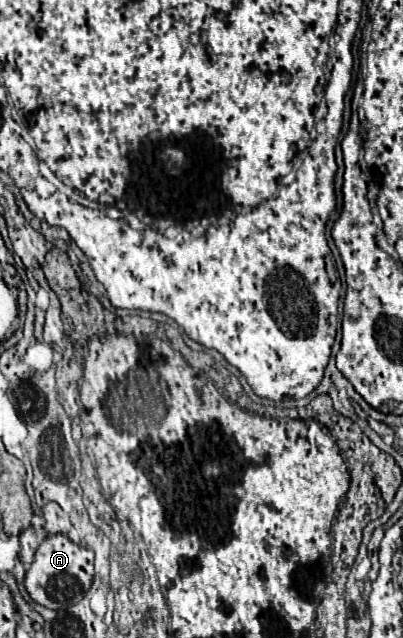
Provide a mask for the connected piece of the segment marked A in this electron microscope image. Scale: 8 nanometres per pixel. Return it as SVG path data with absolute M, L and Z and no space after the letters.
M48 534L46 540L36 550L36 558L30 564L24 586L30 598L50 610L62 610L78 604L92 586L94 576L94 552L74 544L64 534Z

